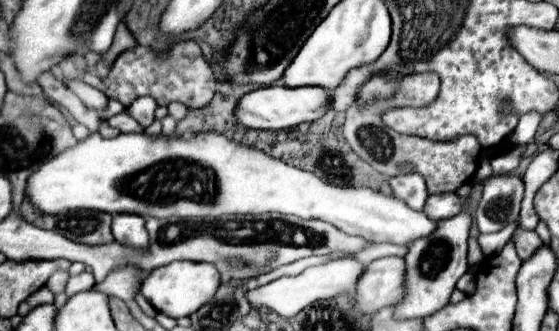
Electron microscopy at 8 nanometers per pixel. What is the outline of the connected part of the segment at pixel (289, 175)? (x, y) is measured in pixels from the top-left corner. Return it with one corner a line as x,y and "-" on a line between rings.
98,132
90,134
84,142
64,150
64,154
46,162
28,178
26,194
42,212
58,214
64,210
100,210
108,214
130,212
138,216
154,218
220,218
224,214
266,214
280,212
298,218
318,218
334,224
336,228
362,236
370,242
392,242
410,244
416,238
432,234
436,222
428,220
424,212
416,212
394,196
384,196
370,188
334,186
322,182
312,172
284,164
278,158
264,154
248,144
238,144
220,132
198,132
192,138
166,138
150,136
144,132
118,134
118,138
106,140

